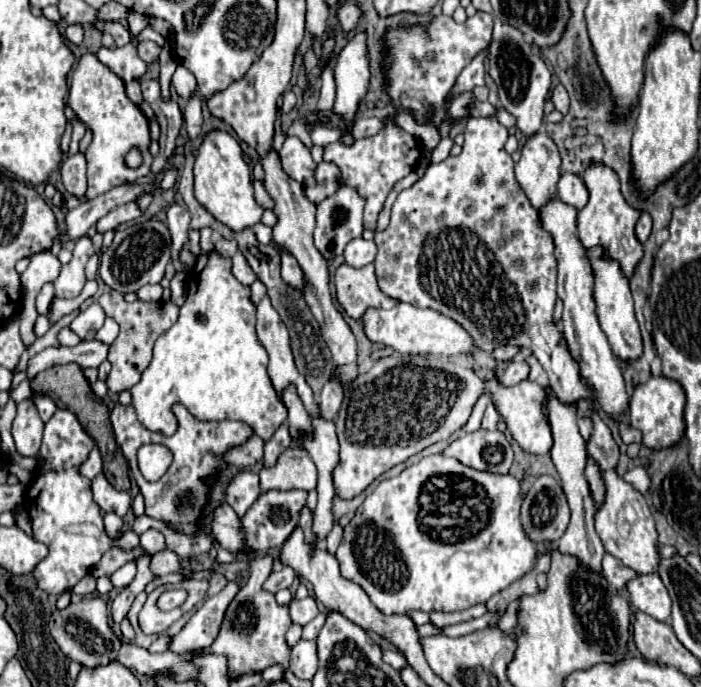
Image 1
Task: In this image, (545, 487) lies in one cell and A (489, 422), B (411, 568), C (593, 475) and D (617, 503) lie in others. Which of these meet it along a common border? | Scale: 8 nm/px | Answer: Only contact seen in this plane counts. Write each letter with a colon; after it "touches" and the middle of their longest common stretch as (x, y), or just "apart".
A: apart
B: touches (520, 520)
C: apart
D: apart

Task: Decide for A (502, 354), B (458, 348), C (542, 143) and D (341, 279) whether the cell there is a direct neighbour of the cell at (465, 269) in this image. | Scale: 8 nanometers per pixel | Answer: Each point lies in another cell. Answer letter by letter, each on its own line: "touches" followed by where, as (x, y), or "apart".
A: touches (507, 344)
B: touches (448, 317)
C: touches (523, 191)
D: touches (380, 287)

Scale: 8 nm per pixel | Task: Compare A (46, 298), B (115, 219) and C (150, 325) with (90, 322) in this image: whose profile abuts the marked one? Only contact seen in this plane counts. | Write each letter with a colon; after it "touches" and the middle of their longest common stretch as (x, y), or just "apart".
A: apart
B: apart
C: touches (101, 307)

